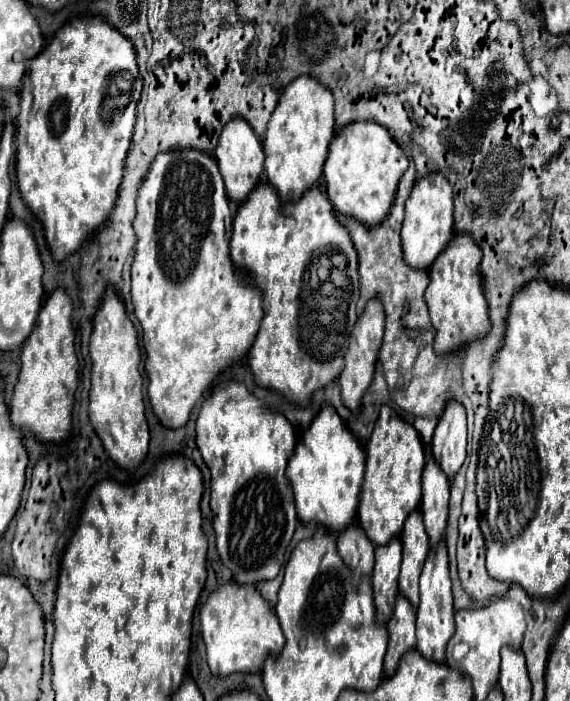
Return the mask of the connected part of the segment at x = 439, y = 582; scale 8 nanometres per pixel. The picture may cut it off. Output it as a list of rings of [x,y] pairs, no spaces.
[[[439,545],[437,551],[429,551],[421,573],[421,603],[417,611],[417,651],[435,663],[445,663],[445,647],[453,637],[453,593],[451,593],[451,577],[449,577],[449,559],[447,547]]]

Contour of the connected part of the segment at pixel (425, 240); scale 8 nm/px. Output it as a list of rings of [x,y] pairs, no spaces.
[[[429,175],[415,183],[407,203],[405,203],[405,219],[401,227],[401,245],[405,261],[413,267],[429,269],[433,259],[447,247],[449,239],[453,239],[453,189],[443,175]]]

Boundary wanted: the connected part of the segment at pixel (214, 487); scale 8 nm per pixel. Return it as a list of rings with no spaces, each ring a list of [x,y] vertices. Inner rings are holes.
[[[229,383],[227,389],[213,389],[211,395],[205,399],[201,411],[199,411],[199,417],[197,417],[197,447],[199,447],[199,451],[201,451],[201,455],[203,455],[205,463],[207,463],[207,467],[211,471],[211,511],[213,511],[213,529],[215,529],[215,535],[217,535],[217,551],[219,551],[219,557],[221,557],[223,565],[231,569],[235,583],[241,583],[241,585],[257,585],[259,581],[275,579],[277,573],[279,573],[279,569],[281,569],[281,565],[285,563],[285,551],[287,551],[287,545],[291,543],[293,531],[297,527],[295,499],[293,499],[291,483],[285,477],[285,467],[287,467],[289,457],[295,451],[295,443],[297,443],[297,435],[295,435],[293,425],[281,413],[267,409],[257,397],[253,397],[245,389],[243,383]]]

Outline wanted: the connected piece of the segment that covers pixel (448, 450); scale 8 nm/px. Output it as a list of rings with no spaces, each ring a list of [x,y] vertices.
[[[449,401],[431,443],[433,459],[441,471],[453,479],[467,457],[467,415],[459,401]]]

